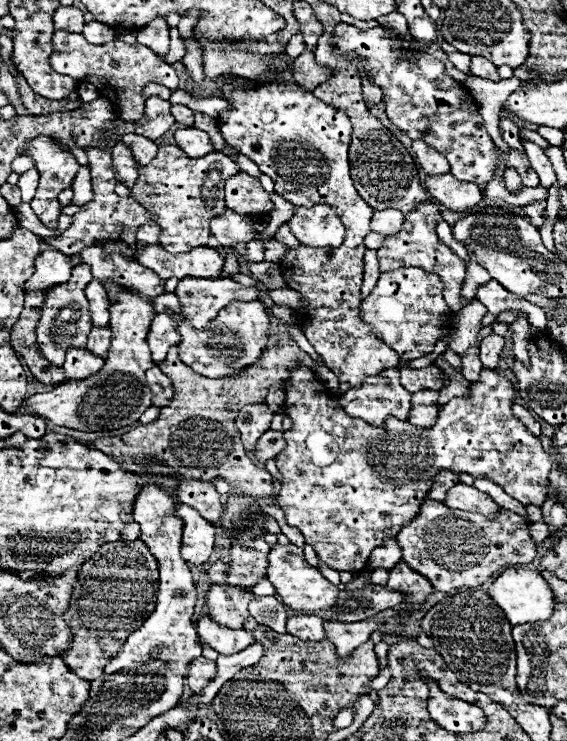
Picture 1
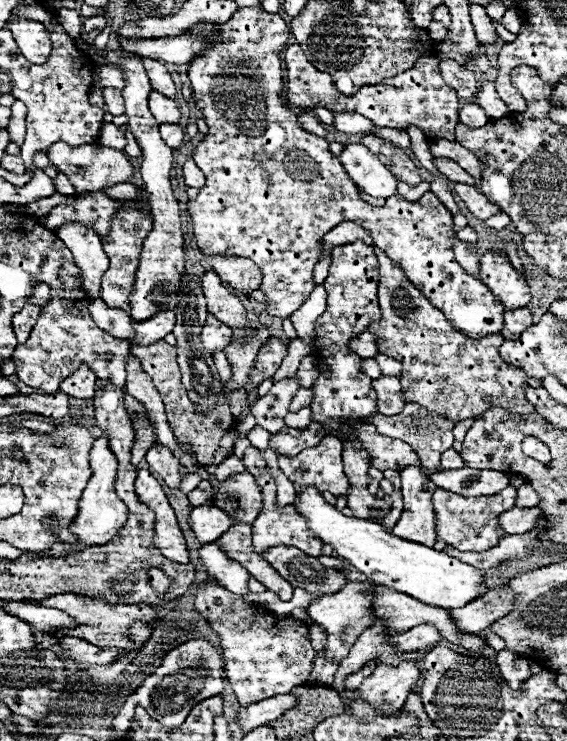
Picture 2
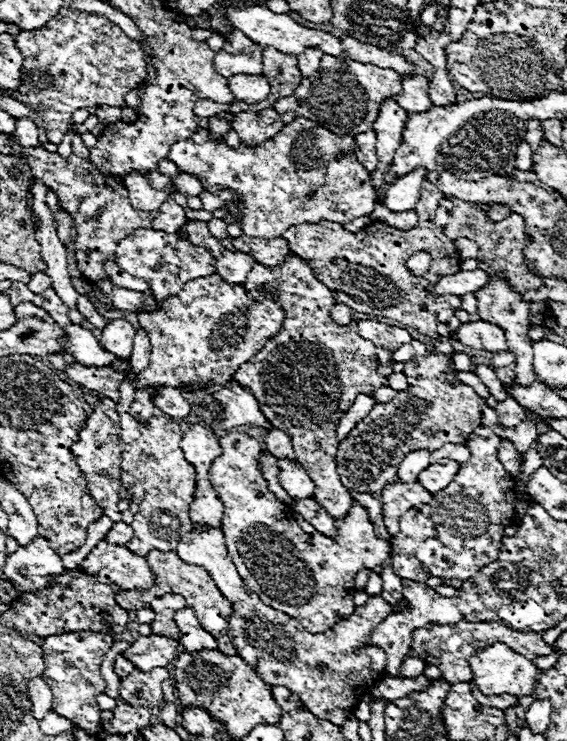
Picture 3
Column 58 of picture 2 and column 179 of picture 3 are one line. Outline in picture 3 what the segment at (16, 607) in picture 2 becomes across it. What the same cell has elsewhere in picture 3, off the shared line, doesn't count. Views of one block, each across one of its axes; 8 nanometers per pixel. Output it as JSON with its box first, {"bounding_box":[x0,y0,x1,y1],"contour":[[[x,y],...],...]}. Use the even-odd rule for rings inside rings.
{"bounding_box":[174,608,218,652],"contour":[[[192,608],[178,610],[174,614],[174,620],[176,620],[178,628],[180,628],[180,634],[182,634],[180,636],[180,644],[182,644],[182,648],[186,652],[198,652],[198,650],[214,650],[214,648],[218,648],[216,638],[200,626],[200,622],[198,622],[198,618],[196,618],[196,614],[194,614]]]}

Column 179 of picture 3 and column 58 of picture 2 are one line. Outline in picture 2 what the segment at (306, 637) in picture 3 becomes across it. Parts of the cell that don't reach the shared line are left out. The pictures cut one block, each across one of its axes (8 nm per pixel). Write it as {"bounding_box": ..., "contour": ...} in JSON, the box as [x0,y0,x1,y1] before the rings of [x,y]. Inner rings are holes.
{"bounding_box":[38,434,128,556],"contour":[[[106,434],[96,438],[90,450],[90,468],[94,470],[82,498],[80,498],[80,512],[72,524],[72,532],[80,538],[78,546],[54,546],[48,552],[38,552],[38,556],[64,556],[66,552],[74,552],[74,550],[84,550],[84,546],[98,546],[98,544],[106,544],[108,540],[114,538],[114,534],[118,534],[118,528],[122,528],[122,524],[126,524],[126,516],[128,516],[128,508],[126,504],[122,504],[122,500],[116,494],[114,488],[114,480],[116,480],[116,456],[112,454],[110,446],[108,446],[108,438]]]}

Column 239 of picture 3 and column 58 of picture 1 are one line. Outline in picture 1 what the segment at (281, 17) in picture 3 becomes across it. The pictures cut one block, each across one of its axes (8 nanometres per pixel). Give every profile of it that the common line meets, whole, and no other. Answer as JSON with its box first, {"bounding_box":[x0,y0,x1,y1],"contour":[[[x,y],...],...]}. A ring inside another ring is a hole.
{"bounding_box":[54,6,84,34],"contour":[[[60,6],[54,12],[54,26],[56,26],[56,30],[80,34],[82,26],[84,26],[84,14],[76,6]]]}

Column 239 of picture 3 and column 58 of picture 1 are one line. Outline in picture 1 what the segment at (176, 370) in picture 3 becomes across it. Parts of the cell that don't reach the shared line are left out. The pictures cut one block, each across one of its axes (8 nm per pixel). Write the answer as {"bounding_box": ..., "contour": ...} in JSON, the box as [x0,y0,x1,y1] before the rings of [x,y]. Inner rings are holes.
{"bounding_box":[36,264,92,366],"contour":[[[78,264],[72,272],[72,278],[66,284],[58,284],[52,288],[52,292],[46,292],[42,316],[36,324],[36,336],[38,336],[38,346],[40,346],[42,356],[46,360],[50,360],[50,364],[54,364],[54,366],[64,364],[68,348],[72,348],[72,346],[86,348],[86,336],[90,334],[92,320],[90,320],[88,300],[84,296],[84,288],[90,280],[92,280],[90,266]]]}

